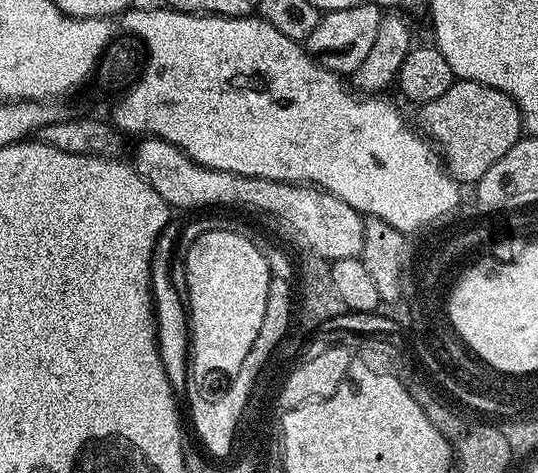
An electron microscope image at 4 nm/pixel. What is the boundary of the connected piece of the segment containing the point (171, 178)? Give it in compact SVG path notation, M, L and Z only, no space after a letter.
M144 136L130 157L131 165L162 196L169 207L176 206L253 206L264 214L281 218L318 258L334 263L347 258L360 258L364 253L365 219L346 200L311 184L275 182L265 178L247 178L199 166L179 148L161 138Z

